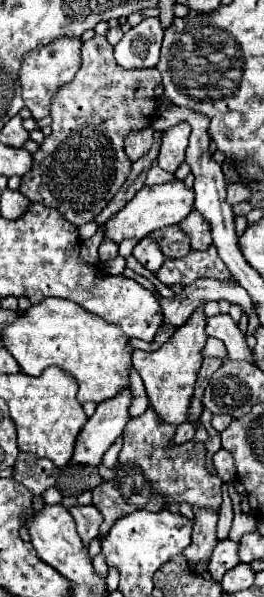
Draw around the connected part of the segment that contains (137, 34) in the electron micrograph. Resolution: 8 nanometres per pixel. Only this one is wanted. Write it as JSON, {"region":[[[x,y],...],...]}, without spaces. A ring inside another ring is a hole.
{"region":[[[145,18],[139,26],[125,32],[115,46],[115,60],[123,68],[151,68],[159,60],[163,26],[159,18]]]}

